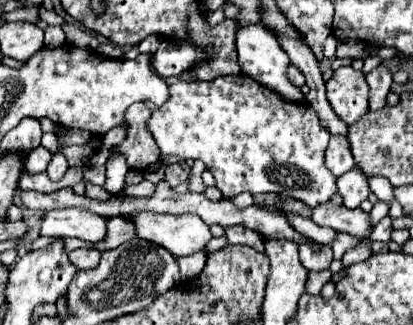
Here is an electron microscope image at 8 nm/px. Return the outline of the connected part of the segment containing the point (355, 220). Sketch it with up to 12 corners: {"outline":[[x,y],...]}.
{"outline":[[323,202],[313,222],[361,240],[371,234],[369,214]]}

